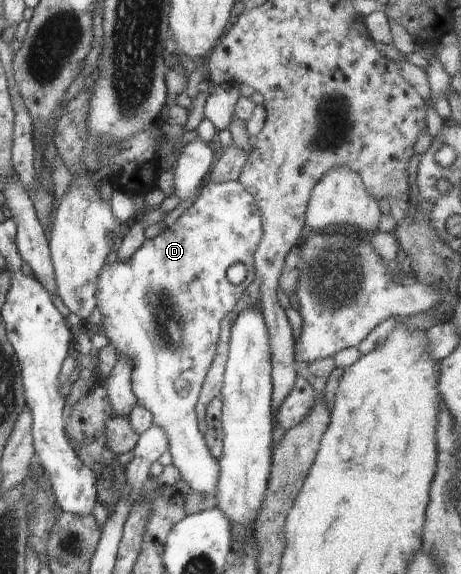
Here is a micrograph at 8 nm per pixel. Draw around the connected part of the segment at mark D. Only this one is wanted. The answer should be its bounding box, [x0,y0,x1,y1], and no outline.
[97,182,263,502]

